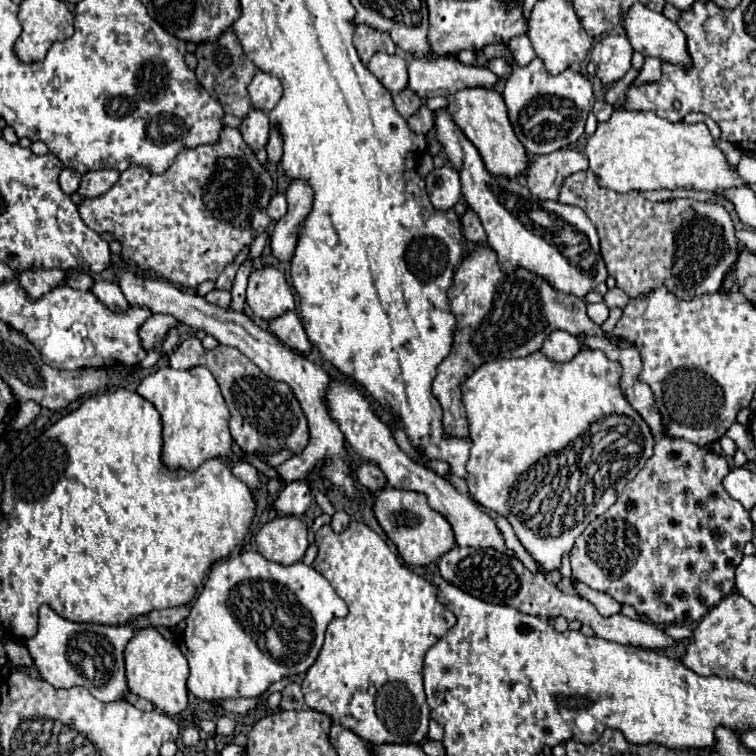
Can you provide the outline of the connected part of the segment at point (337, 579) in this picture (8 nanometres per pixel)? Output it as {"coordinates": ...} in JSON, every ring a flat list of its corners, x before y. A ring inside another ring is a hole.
{"coordinates":[[351,521,341,533,335,533,331,525,323,525,315,533,315,545,319,553,313,569,333,585,337,595,349,605,349,613,329,623,323,649,303,679,307,707,329,715,371,745,419,743,427,737,429,725,429,707,423,691,423,655,455,625,455,615,437,601,435,587,425,577,409,571,365,523]]}

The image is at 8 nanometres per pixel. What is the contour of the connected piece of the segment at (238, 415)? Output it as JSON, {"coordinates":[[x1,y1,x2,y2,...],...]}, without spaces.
{"coordinates":[[189,337,169,355,169,359,171,359,173,369,191,369,197,365,205,365,213,373,213,377,217,379,217,383,221,387,229,413,231,413,229,427,231,427,233,439,243,451,273,453,273,451,289,449,293,453,299,453,301,449,305,449,305,445,309,441,307,419,305,419,291,387,287,383,269,379,253,361,249,361,237,349,219,345,211,351,207,351,207,349,203,349,203,345,197,337]]}

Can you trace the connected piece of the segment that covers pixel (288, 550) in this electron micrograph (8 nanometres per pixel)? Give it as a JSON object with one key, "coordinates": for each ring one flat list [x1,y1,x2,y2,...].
{"coordinates":[[293,515,275,517,273,521,261,527,261,531,255,537,255,543,257,551,269,561,281,565,297,563,303,559,309,547,307,525]]}

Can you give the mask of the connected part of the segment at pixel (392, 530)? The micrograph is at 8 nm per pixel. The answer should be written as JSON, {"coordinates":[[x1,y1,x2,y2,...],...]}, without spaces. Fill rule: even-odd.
{"coordinates":[[385,487,377,493,373,505,375,517,387,537,397,545,399,555,407,565,423,567,435,563,441,555,445,555,455,545,455,535,449,521,429,507,427,497,417,491,403,491,395,487]]}

